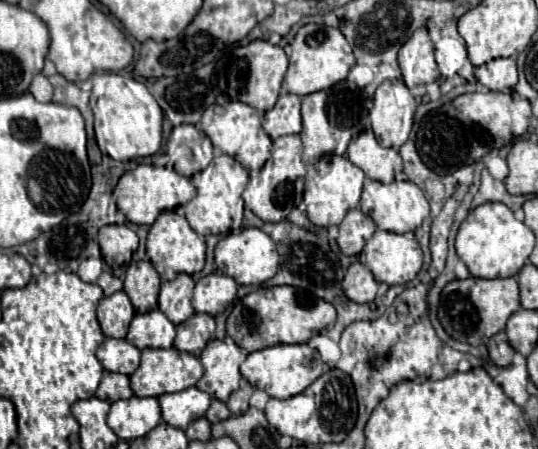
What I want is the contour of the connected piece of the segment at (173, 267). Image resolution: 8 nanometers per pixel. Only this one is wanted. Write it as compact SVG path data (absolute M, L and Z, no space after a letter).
M164 211L154 225L148 231L148 243L146 243L146 253L154 265L154 269L158 271L162 281L172 281L178 273L200 273L204 269L204 237L198 235L186 221L186 217L182 213L176 211Z

